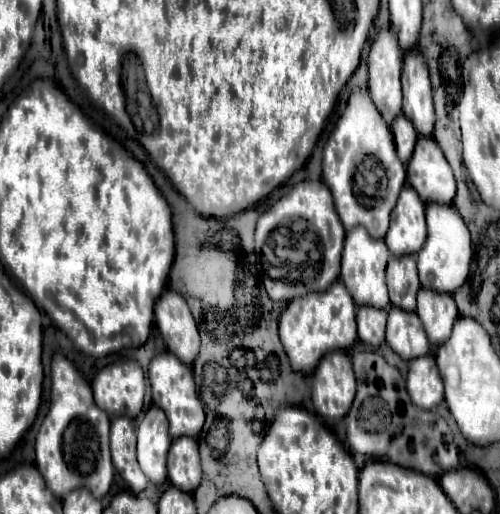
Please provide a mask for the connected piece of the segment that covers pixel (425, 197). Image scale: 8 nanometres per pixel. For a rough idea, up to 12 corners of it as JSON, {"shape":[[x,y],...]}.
{"shape":[[432,137],[416,141],[408,183],[424,203],[450,203],[456,181]]}

